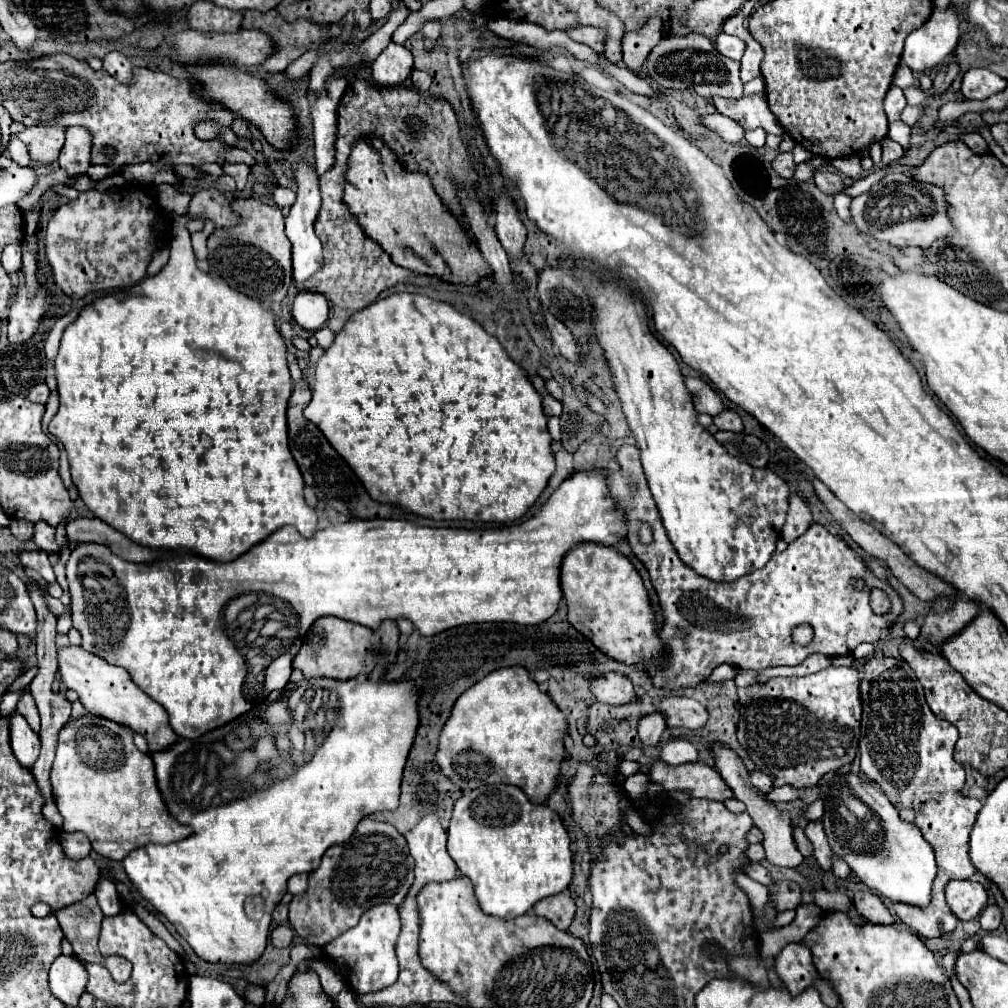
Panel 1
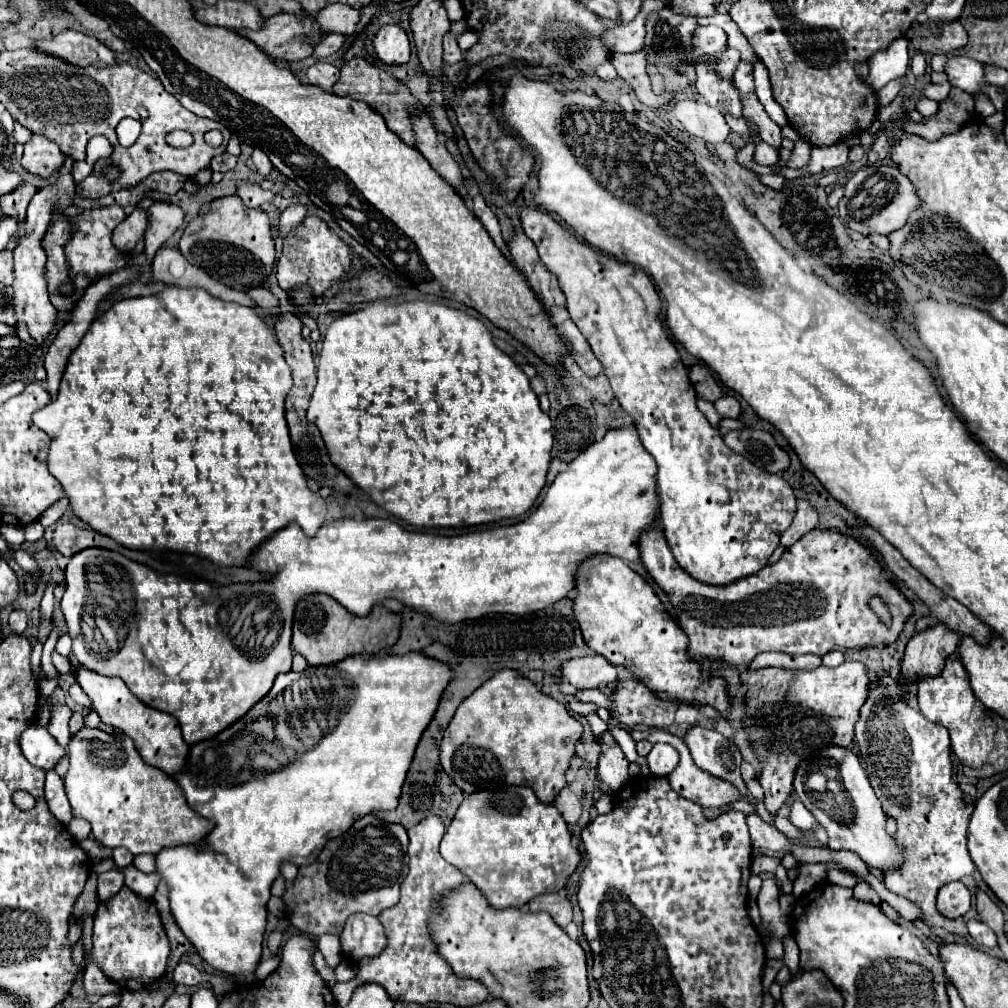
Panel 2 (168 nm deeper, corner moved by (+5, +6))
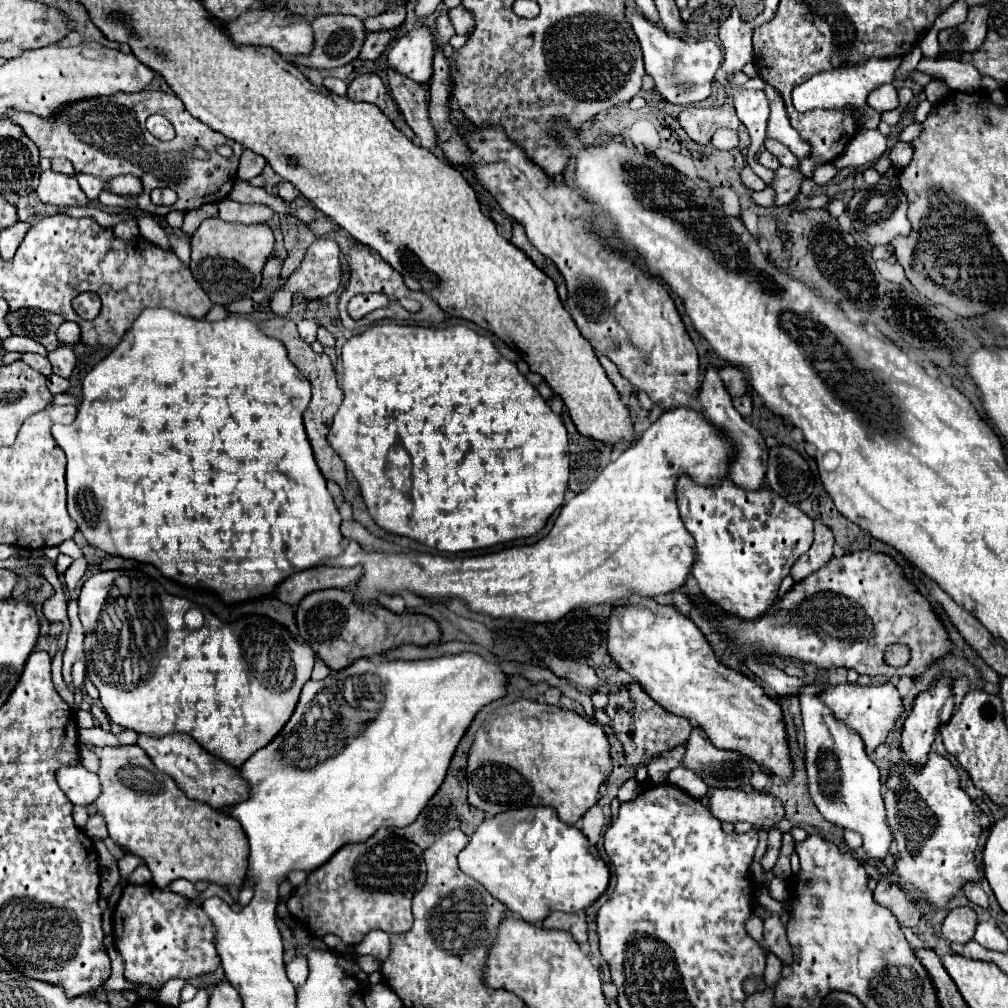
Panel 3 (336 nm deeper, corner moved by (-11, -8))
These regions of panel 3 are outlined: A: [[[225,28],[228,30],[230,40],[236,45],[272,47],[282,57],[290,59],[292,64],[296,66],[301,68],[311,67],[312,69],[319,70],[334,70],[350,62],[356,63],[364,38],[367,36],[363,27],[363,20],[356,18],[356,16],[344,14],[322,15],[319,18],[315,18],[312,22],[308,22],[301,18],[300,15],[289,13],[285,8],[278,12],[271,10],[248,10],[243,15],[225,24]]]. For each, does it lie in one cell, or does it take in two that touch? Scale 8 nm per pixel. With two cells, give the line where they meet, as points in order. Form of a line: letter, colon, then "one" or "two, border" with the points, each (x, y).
A: two, border (311, 22), (311, 49), (307, 54), (295, 54), (290, 59)

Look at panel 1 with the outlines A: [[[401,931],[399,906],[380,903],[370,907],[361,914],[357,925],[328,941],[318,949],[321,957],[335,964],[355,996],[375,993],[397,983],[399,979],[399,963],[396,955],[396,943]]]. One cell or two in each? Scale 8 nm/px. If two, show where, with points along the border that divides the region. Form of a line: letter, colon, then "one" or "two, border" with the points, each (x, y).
A: one

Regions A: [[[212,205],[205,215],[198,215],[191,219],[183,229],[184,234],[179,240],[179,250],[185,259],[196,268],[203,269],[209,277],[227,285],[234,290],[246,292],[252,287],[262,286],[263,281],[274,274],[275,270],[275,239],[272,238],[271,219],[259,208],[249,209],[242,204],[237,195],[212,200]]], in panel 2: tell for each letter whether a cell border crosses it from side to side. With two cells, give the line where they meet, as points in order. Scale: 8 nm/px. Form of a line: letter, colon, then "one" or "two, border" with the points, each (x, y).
A: one

